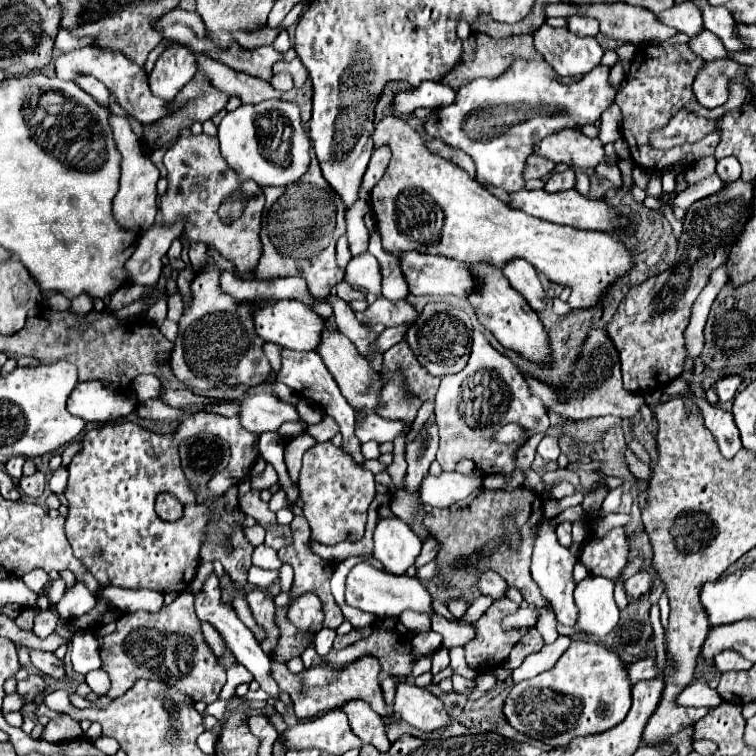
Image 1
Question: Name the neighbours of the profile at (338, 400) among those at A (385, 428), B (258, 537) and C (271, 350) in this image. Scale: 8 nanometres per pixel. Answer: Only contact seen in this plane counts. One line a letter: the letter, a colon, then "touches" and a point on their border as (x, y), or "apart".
A: touches (356, 435)
B: apart
C: touches (280, 360)

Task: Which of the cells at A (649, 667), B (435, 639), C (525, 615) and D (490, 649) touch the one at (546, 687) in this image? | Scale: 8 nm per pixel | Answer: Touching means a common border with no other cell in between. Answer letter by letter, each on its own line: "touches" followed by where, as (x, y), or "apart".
A: touches (628, 674)
B: apart
C: apart
D: apart

